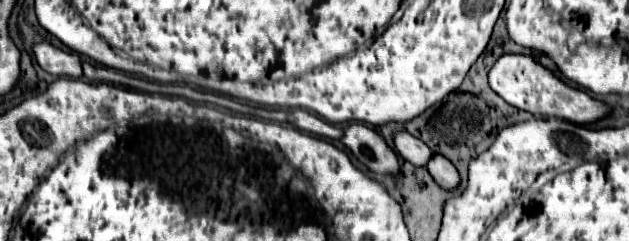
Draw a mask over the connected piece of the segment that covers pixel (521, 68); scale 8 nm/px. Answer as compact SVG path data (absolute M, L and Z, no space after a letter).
M504 54L490 68L488 84L510 106L516 106L516 108L526 110L526 112L536 114L536 116L538 114L540 116L554 116L554 118L570 120L570 122L576 122L576 124L586 124L586 122L596 122L598 118L608 114L608 108L604 104L592 100L584 90L576 90L568 84L562 84L560 78L556 78L550 70L540 66L530 56Z

